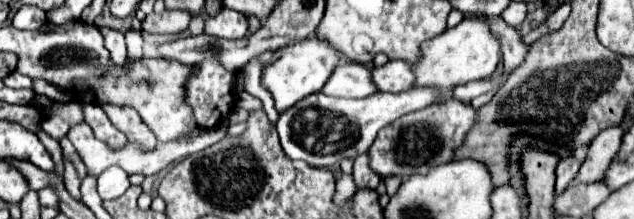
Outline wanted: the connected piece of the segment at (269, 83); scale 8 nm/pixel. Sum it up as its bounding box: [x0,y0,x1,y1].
[262,37,340,113]

